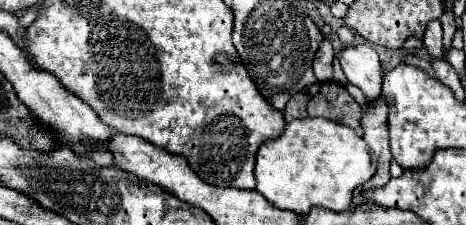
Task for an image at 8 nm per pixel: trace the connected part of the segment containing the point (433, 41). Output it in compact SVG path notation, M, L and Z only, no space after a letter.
M433 20L429 22L427 30L425 30L425 36L423 36L423 44L427 46L429 54L433 58L441 58L443 56L443 44L441 44L441 22L439 20Z

